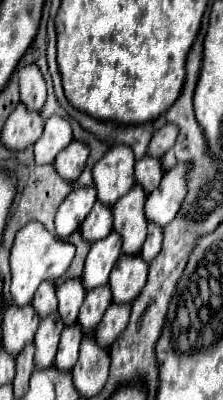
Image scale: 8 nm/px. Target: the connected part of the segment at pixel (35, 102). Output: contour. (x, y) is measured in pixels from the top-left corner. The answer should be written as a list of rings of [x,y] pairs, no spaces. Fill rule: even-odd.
[[[29,64],[19,70],[19,92],[21,102],[31,110],[41,110],[47,98],[45,80],[37,68],[37,64]]]

